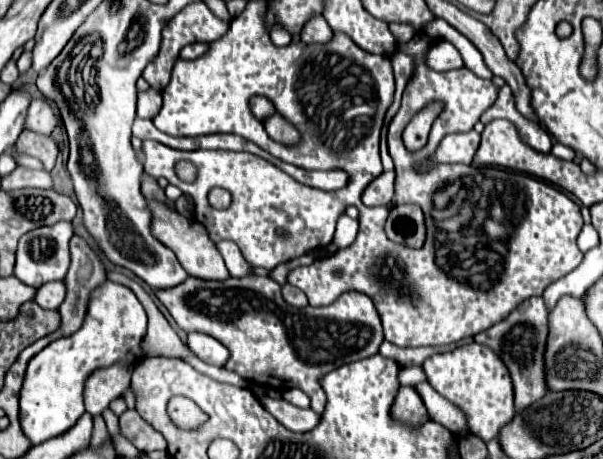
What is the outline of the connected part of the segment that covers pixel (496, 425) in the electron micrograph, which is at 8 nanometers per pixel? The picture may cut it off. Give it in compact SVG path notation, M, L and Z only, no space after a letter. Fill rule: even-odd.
M469 343L457 347L451 353L433 355L423 363L423 369L429 377L431 387L437 393L447 397L457 407L465 407L465 415L469 419L469 429L483 441L491 441L497 437L503 423L511 421L515 415L513 403L513 383L509 369L501 361L501 357L487 345Z

